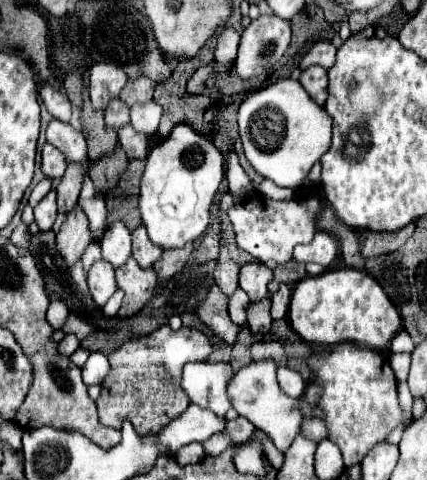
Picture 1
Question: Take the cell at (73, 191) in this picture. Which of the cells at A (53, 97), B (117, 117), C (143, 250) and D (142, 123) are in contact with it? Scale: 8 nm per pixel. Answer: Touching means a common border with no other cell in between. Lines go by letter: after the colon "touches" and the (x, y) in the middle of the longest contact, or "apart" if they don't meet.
A: apart
B: apart
C: apart
D: apart

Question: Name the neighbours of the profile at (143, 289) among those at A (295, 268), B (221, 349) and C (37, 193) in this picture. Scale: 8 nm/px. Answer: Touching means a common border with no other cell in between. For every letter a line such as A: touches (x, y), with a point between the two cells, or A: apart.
A: apart
B: apart
C: apart

